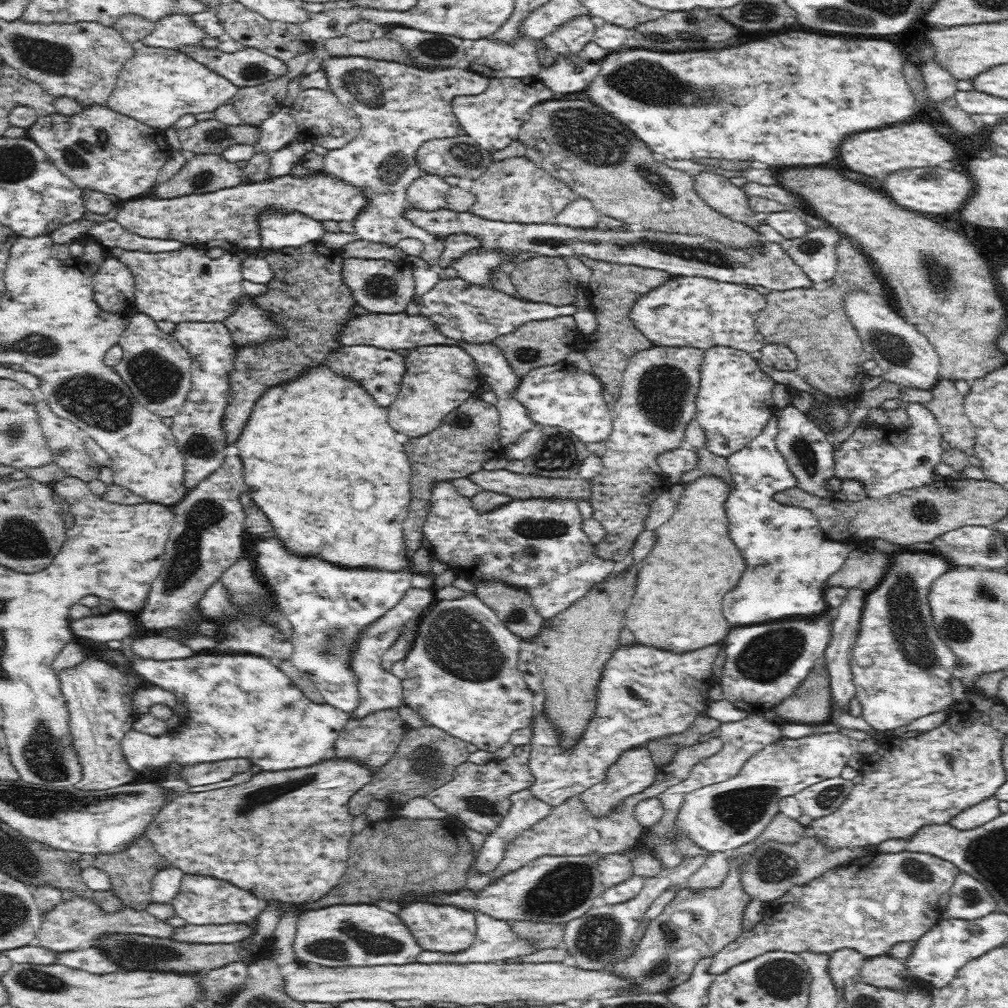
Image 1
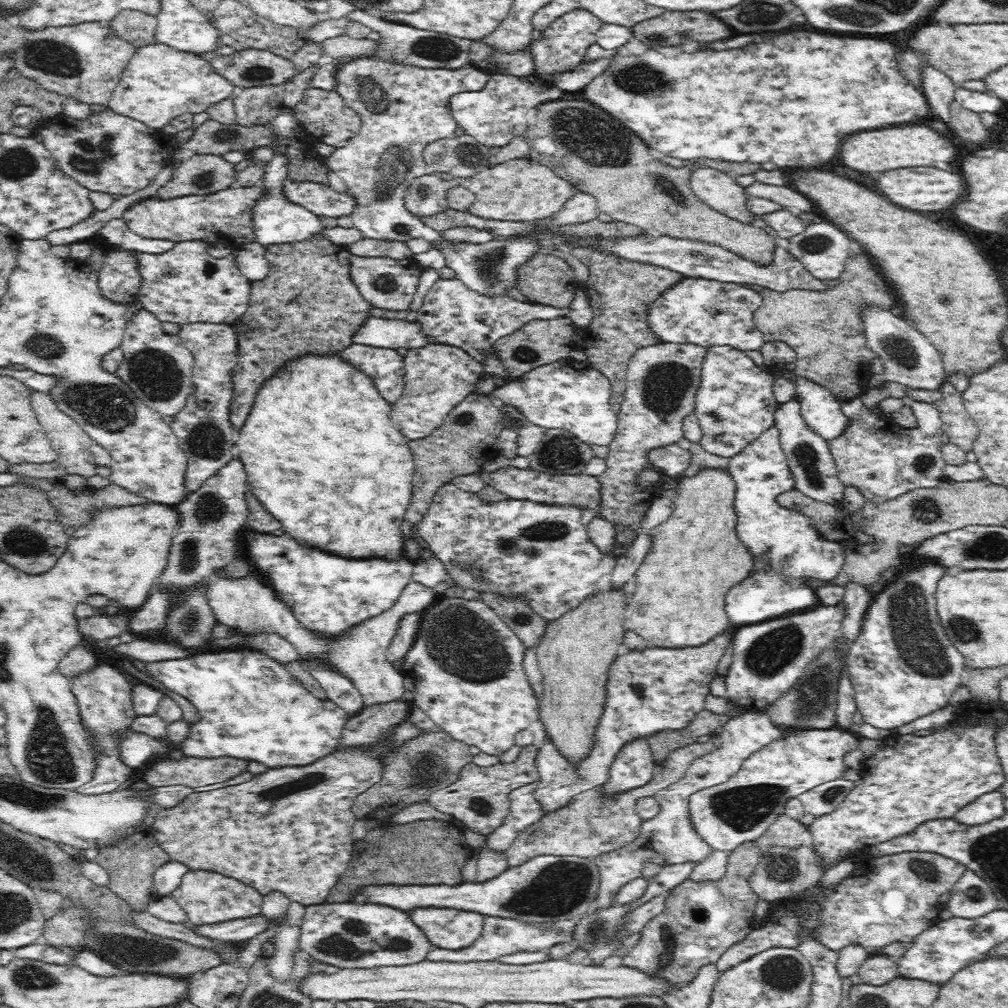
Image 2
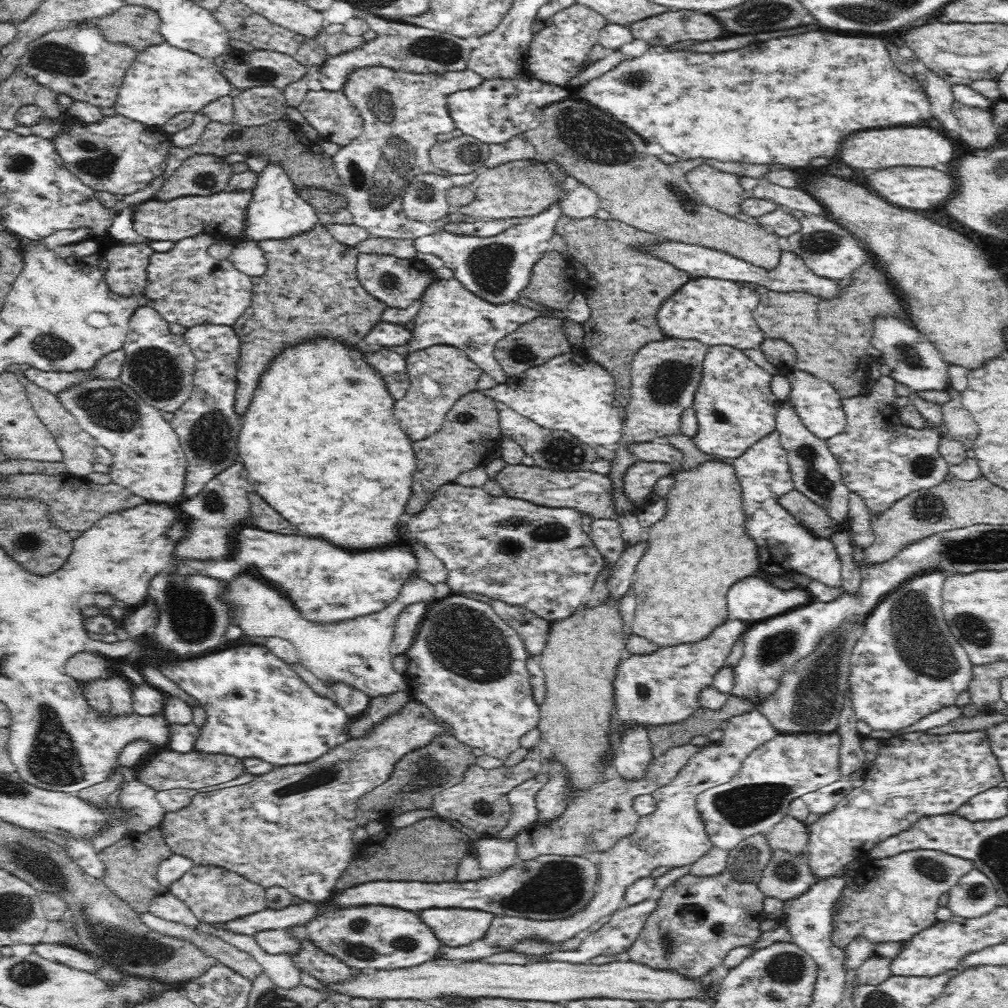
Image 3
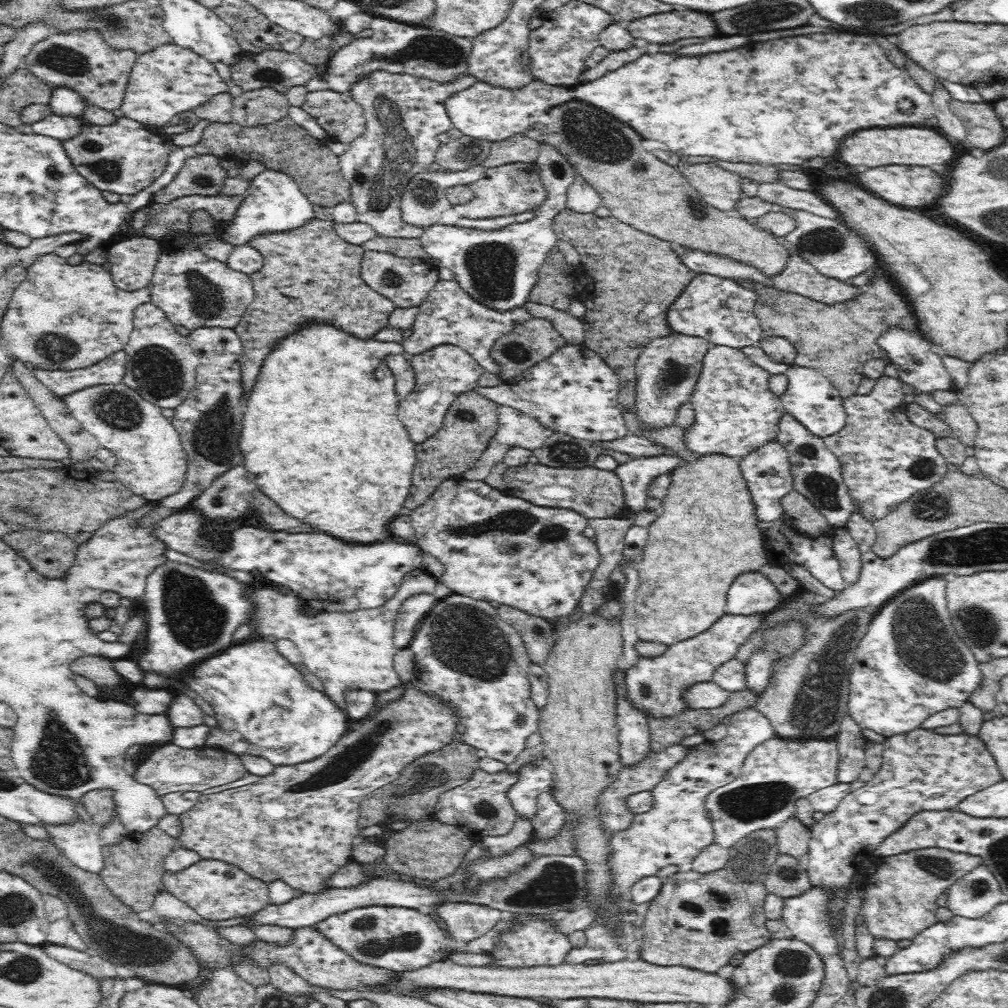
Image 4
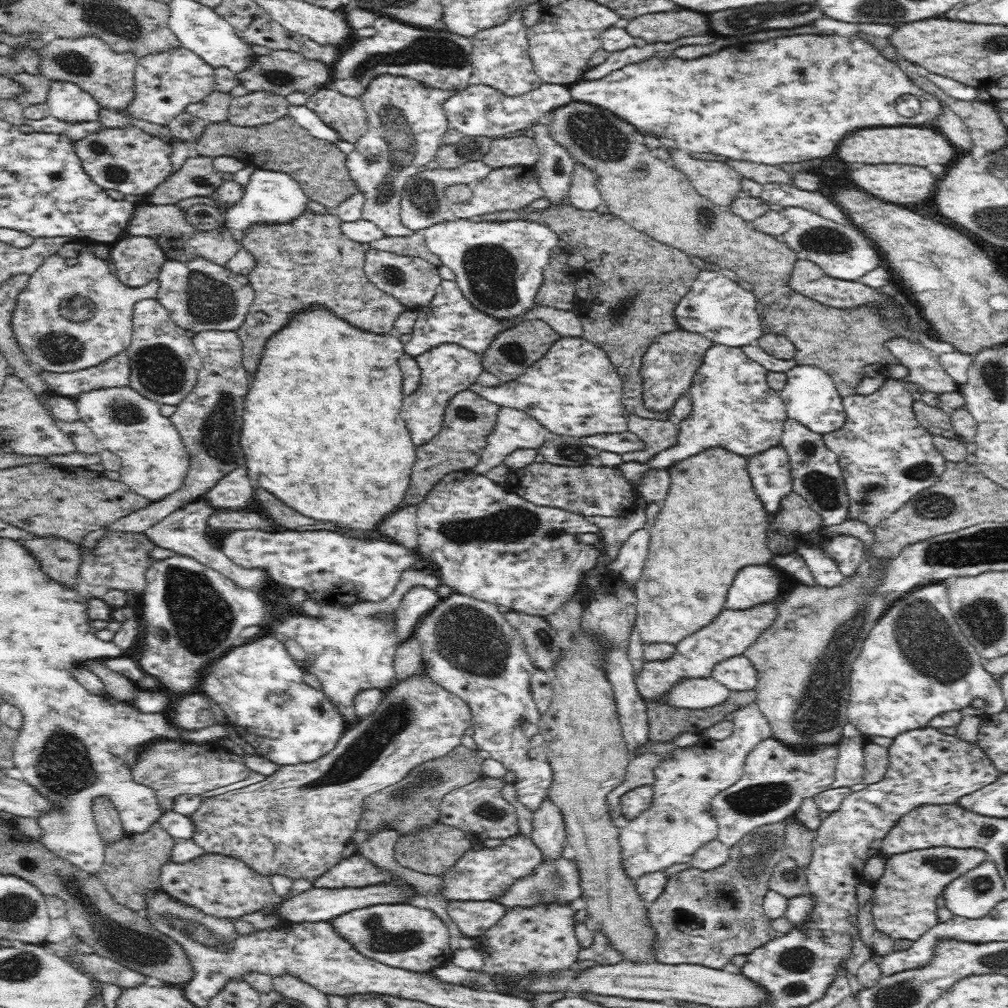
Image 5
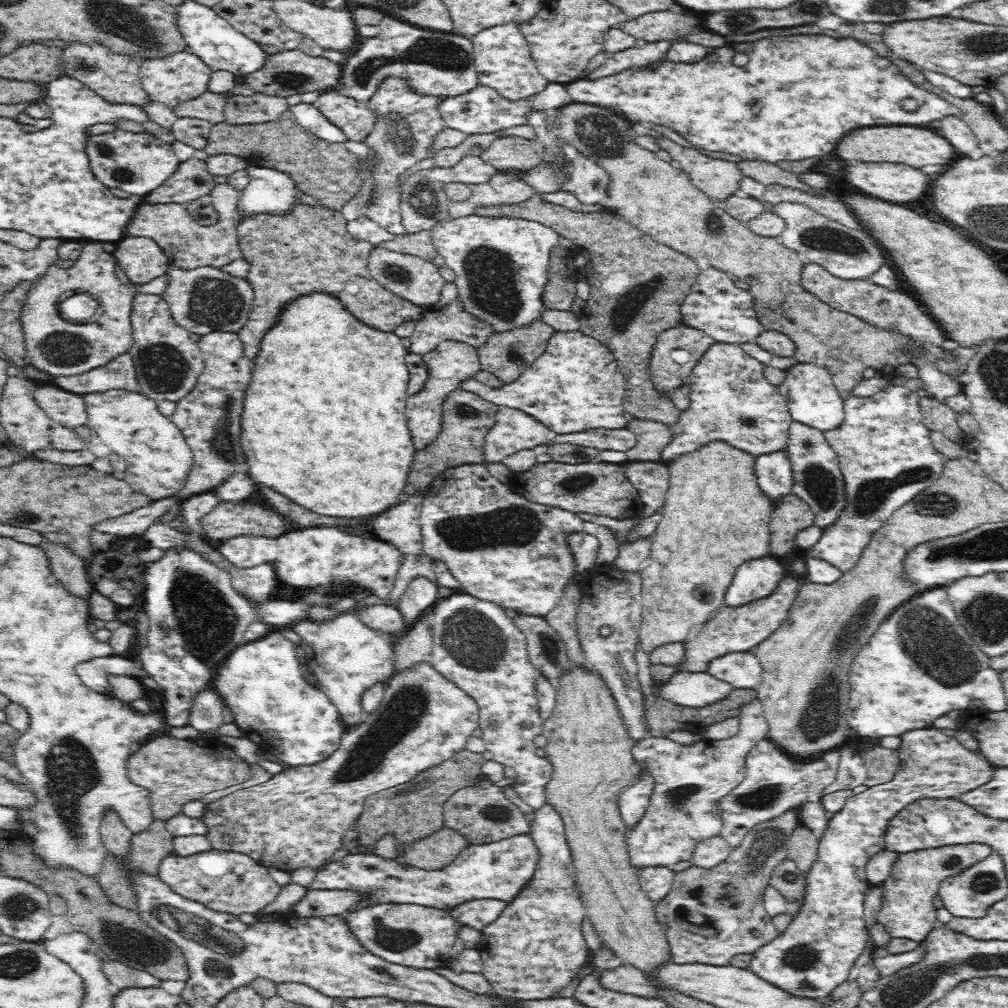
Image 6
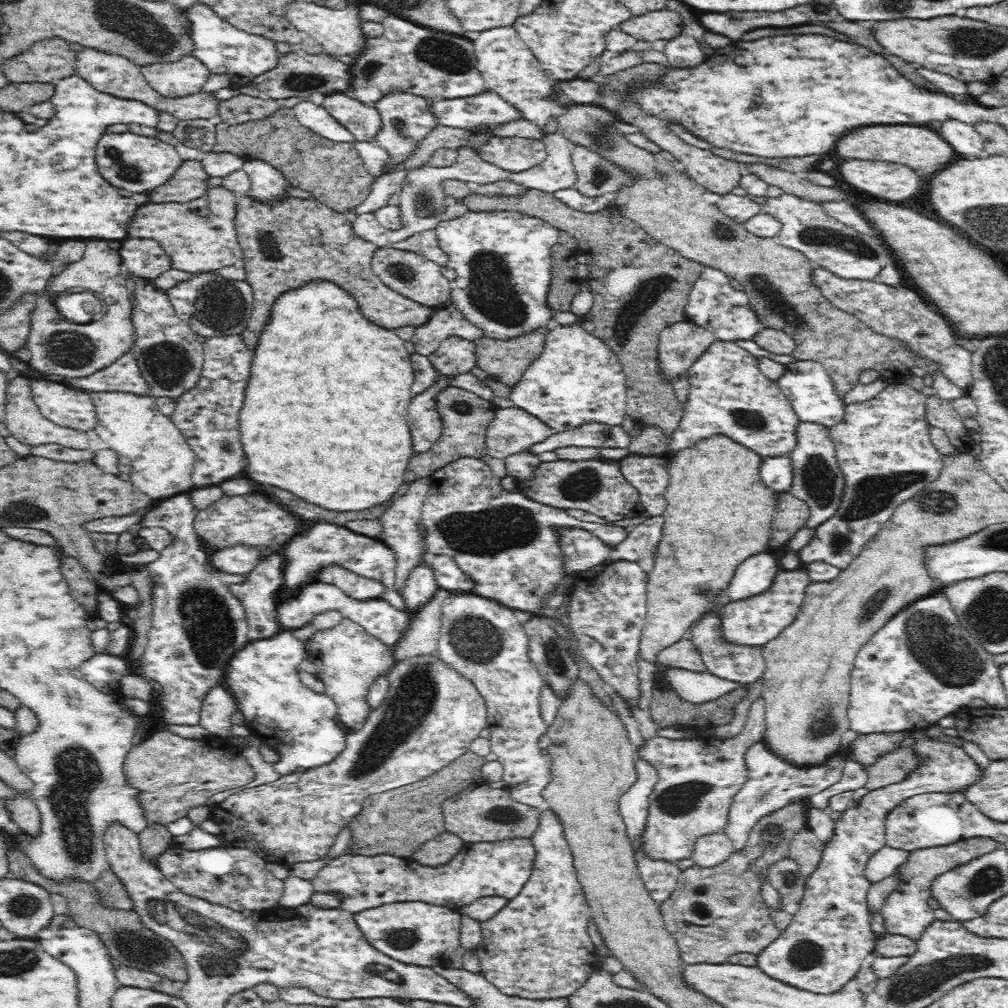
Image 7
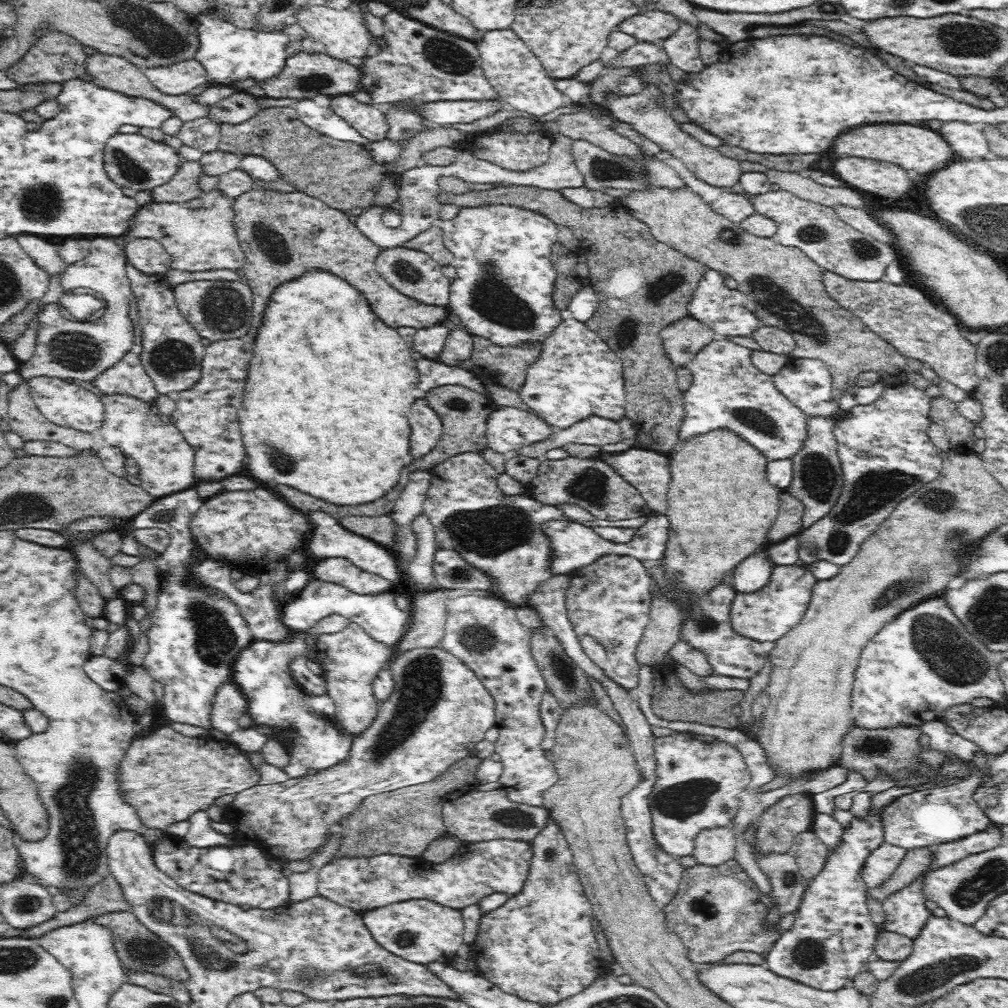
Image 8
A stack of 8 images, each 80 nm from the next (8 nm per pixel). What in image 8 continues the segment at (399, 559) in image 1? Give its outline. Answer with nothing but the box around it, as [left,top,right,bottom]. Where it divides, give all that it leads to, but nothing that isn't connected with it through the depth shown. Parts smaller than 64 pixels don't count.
[237,268,425,504]

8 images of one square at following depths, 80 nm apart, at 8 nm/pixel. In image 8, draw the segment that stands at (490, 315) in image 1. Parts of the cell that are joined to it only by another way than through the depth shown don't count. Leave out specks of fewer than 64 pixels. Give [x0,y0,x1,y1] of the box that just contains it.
[410,314,461,361]

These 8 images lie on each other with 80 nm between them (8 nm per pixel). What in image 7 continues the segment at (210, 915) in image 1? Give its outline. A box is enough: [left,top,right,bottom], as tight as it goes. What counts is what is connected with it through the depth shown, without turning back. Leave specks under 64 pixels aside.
[154,840,285,912]

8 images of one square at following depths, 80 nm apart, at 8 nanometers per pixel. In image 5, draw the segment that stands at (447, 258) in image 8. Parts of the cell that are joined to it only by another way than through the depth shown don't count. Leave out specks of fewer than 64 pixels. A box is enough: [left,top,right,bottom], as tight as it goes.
[370,232,440,267]

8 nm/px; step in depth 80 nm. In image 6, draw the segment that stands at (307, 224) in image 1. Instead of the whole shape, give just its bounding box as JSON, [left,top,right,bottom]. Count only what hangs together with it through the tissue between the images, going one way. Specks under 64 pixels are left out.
[239,165,301,216]

